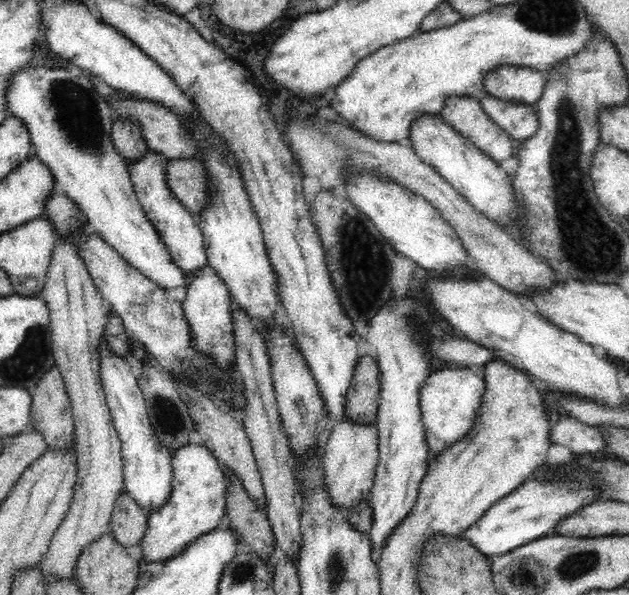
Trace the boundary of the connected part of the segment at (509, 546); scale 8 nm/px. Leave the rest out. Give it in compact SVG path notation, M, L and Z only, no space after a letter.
M539 471L533 479L525 479L515 491L511 491L503 499L491 505L475 525L471 525L459 536L466 537L475 549L489 557L504 554L530 541L553 535L553 531L557 529L564 517L575 511L581 511L587 505L593 504L593 501L597 501L597 497L587 485L587 477L575 475L575 481L571 483L565 483L565 481L547 483L547 479L543 479L543 473Z

